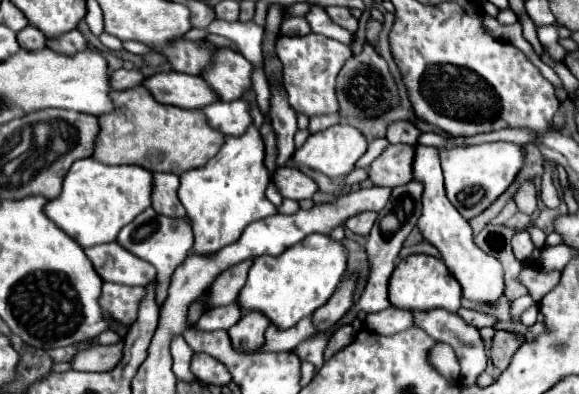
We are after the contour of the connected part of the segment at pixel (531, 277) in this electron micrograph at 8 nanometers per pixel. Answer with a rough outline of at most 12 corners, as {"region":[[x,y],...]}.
{"region":[[526,264],[520,282],[534,302],[540,302],[560,280],[560,272],[542,274]]}

